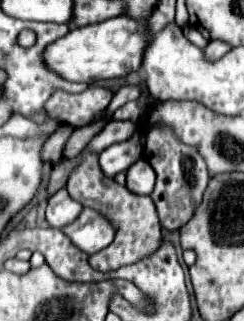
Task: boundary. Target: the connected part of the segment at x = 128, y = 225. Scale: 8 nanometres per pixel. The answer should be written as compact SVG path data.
M85 153L83 161L69 173L67 179L67 191L69 195L79 201L83 207L97 209L97 213L113 219L113 225L117 225L117 239L113 241L113 247L101 249L97 255L91 257L91 267L99 271L115 271L123 265L135 263L137 259L153 253L161 243L161 223L155 211L155 205L151 197L137 197L127 191L127 187L117 185L111 177L105 177L99 167L99 155L97 153Z

